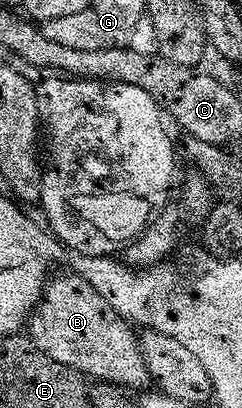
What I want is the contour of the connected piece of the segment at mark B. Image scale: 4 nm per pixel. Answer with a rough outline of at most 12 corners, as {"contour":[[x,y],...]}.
{"contour":[[81,274],[56,275],[29,342],[91,380],[145,388],[135,328]]}

